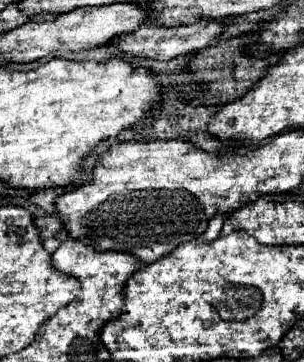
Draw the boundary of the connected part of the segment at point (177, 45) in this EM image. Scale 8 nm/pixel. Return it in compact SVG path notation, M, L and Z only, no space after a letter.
M202 19L200 23L192 23L192 25L180 25L180 27L154 27L152 23L148 25L140 25L138 31L132 31L128 35L118 35L116 39L112 39L110 45L114 45L116 49L120 49L122 53L128 53L130 57L138 57L138 59L158 59L158 61L170 61L178 55L192 55L200 49L204 49L212 39L220 37L222 33L222 23L220 21L212 21L212 19Z

